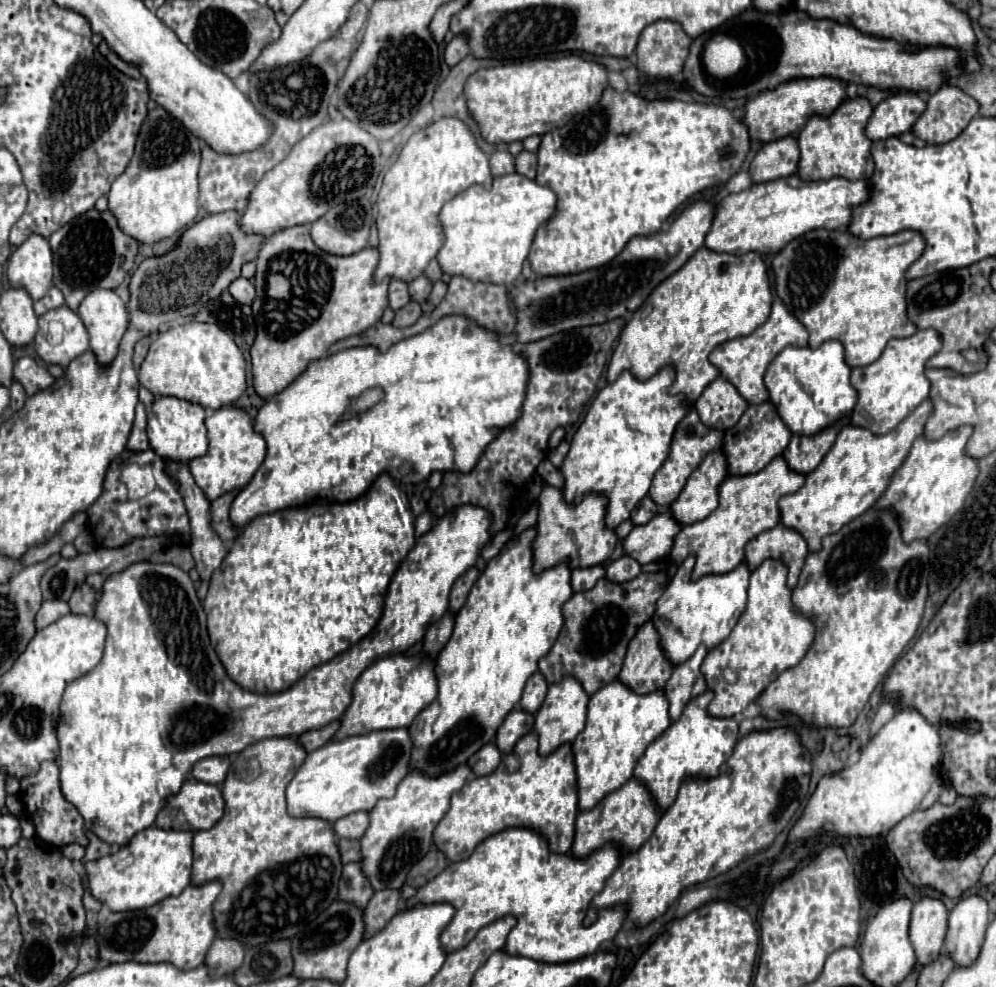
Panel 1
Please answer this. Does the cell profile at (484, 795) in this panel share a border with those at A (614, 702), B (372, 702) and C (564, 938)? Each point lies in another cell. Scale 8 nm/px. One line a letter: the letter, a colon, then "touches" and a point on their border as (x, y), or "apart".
A: touches (575, 776)
B: apart
C: touches (510, 828)

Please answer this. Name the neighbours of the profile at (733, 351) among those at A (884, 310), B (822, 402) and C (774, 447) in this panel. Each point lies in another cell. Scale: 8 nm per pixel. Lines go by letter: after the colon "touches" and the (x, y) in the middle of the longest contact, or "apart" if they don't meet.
A: touches (794, 316)
B: touches (771, 362)
C: touches (758, 402)

